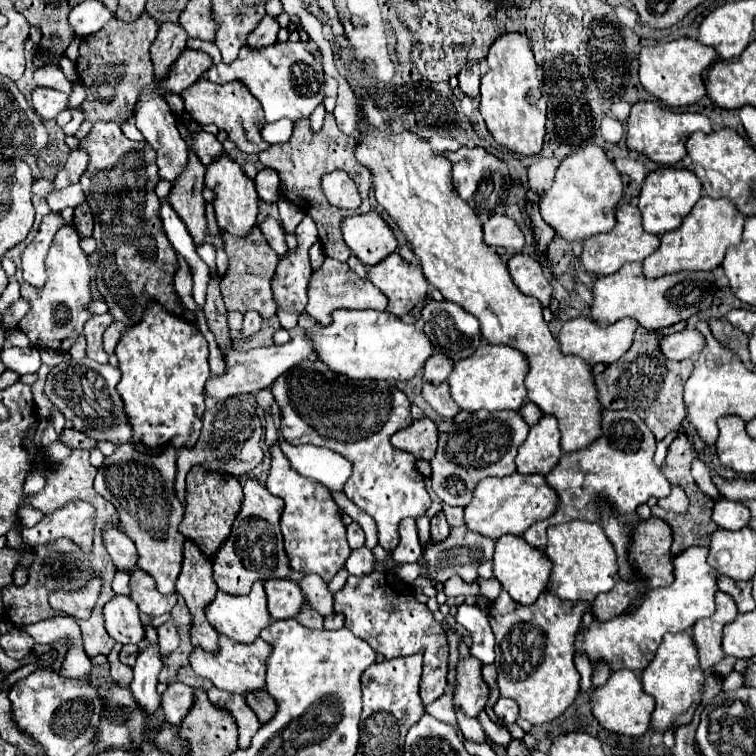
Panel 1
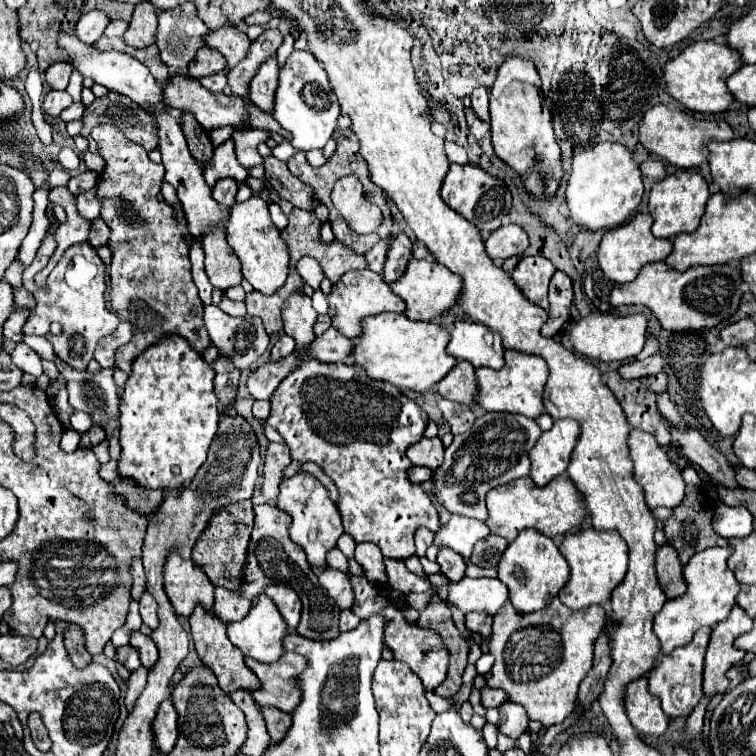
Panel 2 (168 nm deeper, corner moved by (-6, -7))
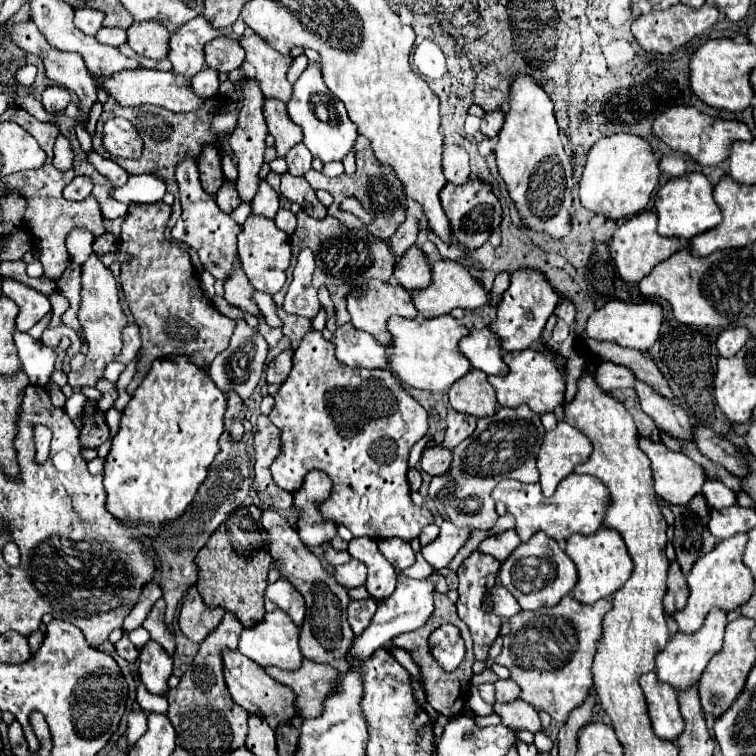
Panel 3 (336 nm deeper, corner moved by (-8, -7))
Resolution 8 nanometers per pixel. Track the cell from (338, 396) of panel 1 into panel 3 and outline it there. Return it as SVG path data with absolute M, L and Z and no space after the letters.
M310 331L298 351L294 353L292 371L280 385L276 405L270 413L270 421L280 429L280 455L270 465L274 483L286 491L298 491L304 485L304 477L312 471L324 471L332 479L332 491L328 499L320 503L320 515L352 531L354 537L366 535L370 539L400 537L412 541L422 527L434 523L432 513L426 507L416 507L410 499L408 487L408 453L410 447L420 441L428 431L428 413L412 399L406 389L394 379L388 369L354 369L340 363L334 355L334 345L318 331Z

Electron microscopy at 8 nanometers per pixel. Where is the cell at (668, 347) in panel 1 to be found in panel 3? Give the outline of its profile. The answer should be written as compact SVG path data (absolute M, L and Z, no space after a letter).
M600 363L594 379L598 383L598 387L606 393L610 393L612 389L618 387L632 387L634 383L634 375L630 375L630 371L626 371L626 367L618 367L616 363Z

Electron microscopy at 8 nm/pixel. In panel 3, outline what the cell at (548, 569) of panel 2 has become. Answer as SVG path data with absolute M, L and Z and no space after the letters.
M542 531L534 533L530 541L518 545L518 549L502 563L498 577L500 577L500 583L518 599L522 609L528 609L528 611L558 605L558 601L564 595L568 595L578 581L576 565L558 547L558 543Z

